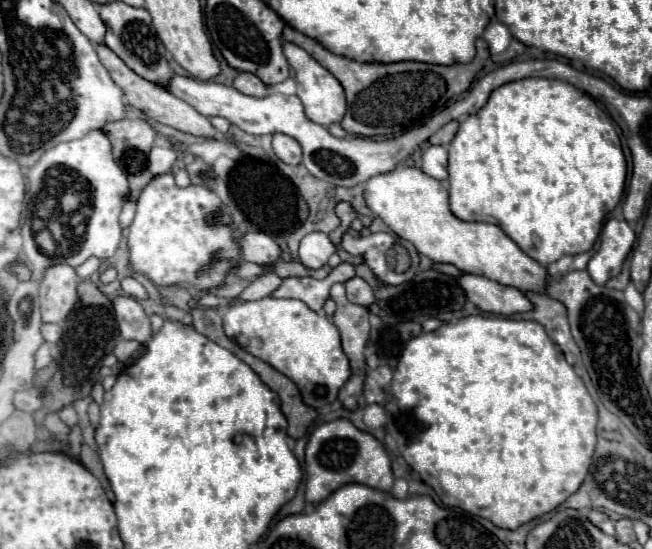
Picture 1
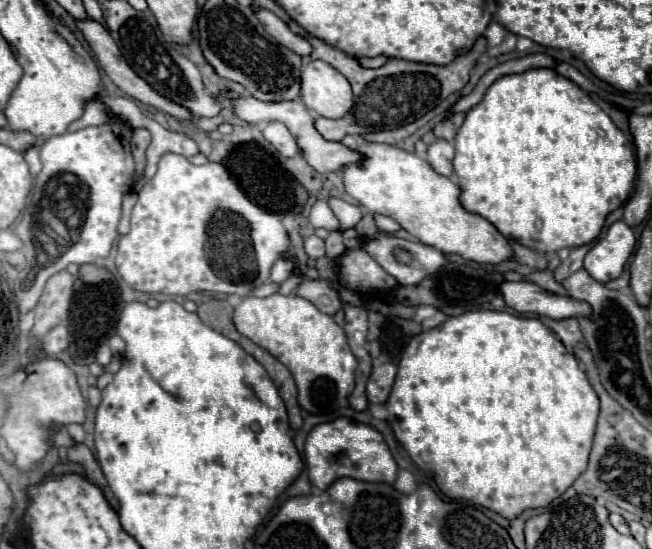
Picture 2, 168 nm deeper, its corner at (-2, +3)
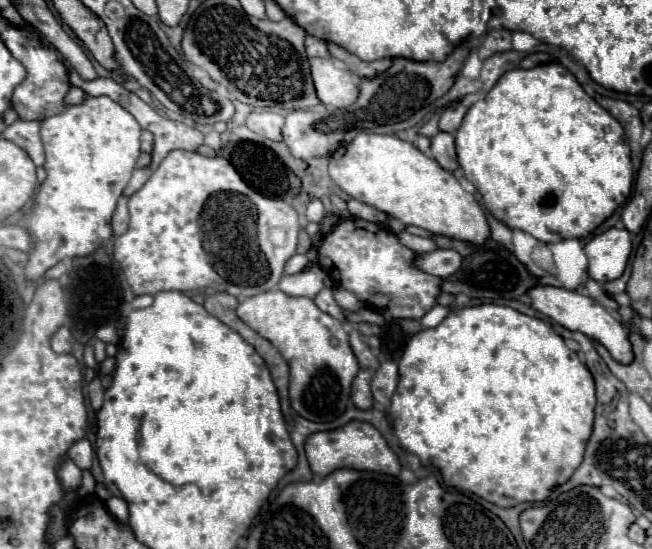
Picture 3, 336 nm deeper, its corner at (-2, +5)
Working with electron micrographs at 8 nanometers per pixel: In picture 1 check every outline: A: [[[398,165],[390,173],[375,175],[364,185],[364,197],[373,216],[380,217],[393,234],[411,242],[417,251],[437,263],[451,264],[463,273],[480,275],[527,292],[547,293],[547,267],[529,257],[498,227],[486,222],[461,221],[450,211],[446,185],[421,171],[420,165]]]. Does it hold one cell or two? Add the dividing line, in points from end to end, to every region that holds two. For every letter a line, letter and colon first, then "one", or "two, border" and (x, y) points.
A: one

